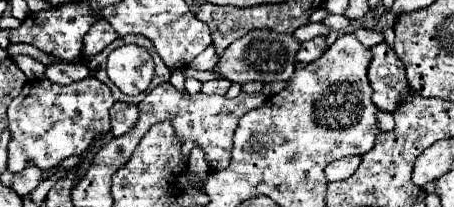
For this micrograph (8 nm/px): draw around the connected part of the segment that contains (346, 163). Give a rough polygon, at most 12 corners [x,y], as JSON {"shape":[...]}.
{"shape":[[343,157],[325,167],[329,181],[347,179],[355,173],[361,157]]}

